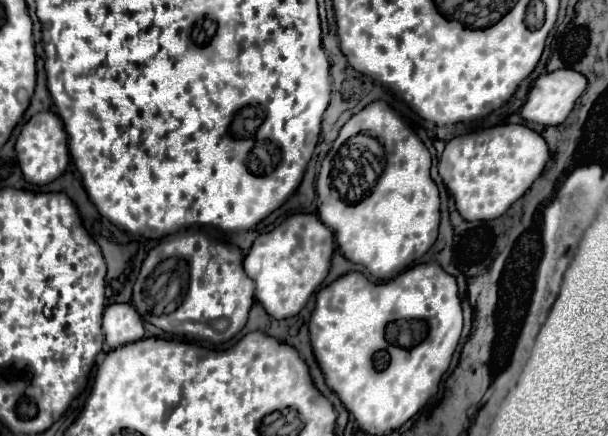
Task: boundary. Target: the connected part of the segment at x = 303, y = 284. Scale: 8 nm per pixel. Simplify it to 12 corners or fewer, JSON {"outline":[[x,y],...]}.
{"outline":[[295,215],[243,260],[273,319],[295,317],[329,273],[333,233]]}

